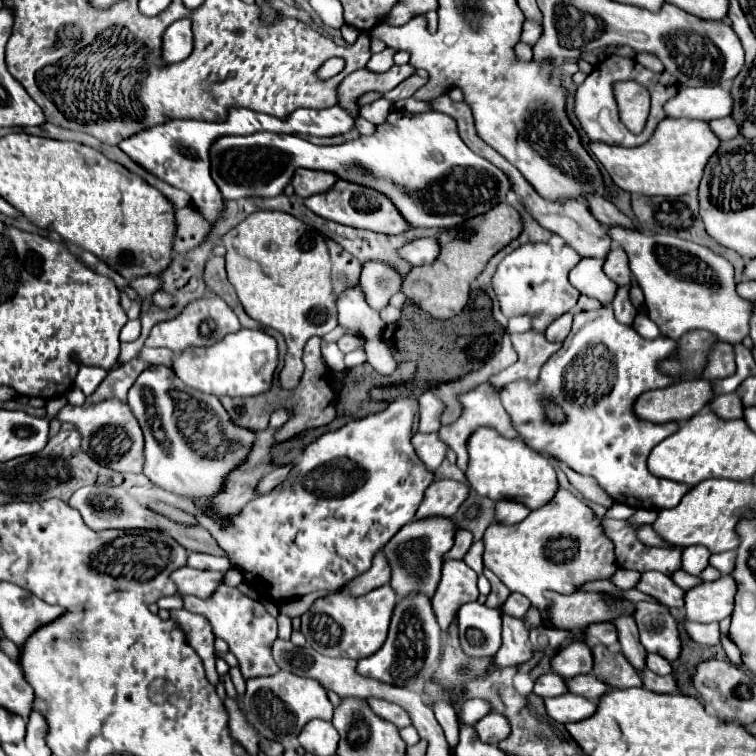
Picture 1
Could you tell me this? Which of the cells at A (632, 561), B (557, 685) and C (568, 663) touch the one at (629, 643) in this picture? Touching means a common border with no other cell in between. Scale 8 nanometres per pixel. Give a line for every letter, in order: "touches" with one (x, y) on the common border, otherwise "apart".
A: apart
B: apart
C: apart

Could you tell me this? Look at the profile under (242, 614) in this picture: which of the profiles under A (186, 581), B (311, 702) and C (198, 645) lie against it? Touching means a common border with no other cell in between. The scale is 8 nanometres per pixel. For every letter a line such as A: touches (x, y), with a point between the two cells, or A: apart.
A: touches (205, 597)
B: touches (263, 676)
C: touches (205, 618)

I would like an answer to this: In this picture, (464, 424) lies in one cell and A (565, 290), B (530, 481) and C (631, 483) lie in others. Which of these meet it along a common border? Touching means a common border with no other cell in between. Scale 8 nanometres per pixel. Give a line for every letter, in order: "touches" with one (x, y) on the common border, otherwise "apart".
A: apart
B: touches (476, 430)
C: touches (507, 413)

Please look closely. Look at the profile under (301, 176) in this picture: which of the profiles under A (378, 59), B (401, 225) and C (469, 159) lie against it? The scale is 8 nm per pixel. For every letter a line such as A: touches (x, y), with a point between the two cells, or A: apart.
A: apart
B: touches (323, 192)
C: touches (313, 169)

